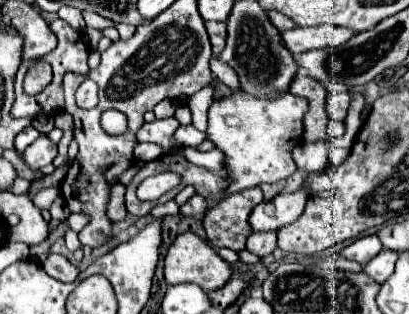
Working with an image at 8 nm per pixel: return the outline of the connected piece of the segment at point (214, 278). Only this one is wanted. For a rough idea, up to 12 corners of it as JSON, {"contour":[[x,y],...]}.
{"contour":[[193,231],[181,233],[165,255],[169,285],[203,291],[231,277],[217,251]]}

